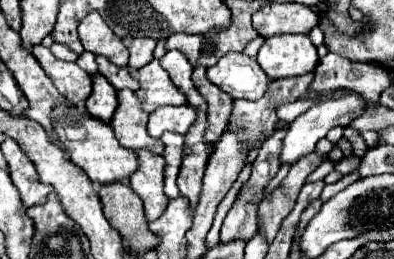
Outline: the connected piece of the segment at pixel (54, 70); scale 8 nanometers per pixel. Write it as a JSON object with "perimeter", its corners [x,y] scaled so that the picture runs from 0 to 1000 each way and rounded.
{"perimeter":[[[91,170],[81,185],[81,208],[102,239],[102,255],[117,270],[117,286],[127,286],[147,347],[168,363],[168,378],[178,378],[193,409],[208,409],[218,394],[218,378],[234,355],[234,301],[208,263],[198,263],[198,247],[147,232],[127,201],[127,185],[112,185],[107,170]]]}

